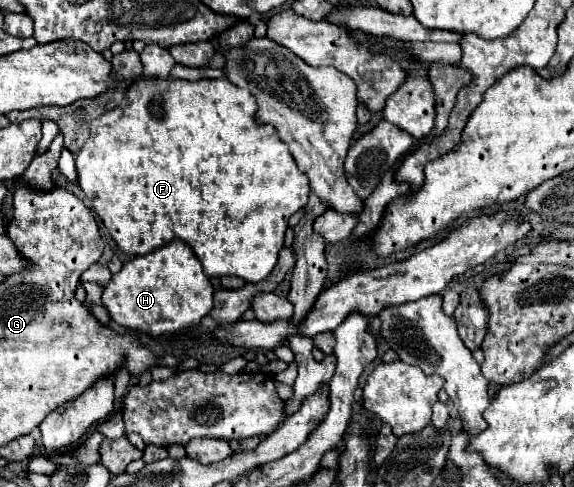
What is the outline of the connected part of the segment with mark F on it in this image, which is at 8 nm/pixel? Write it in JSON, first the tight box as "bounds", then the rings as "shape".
{"bounds":[75,76,309,282],"shape":[[[141,76],[137,82],[131,84],[131,88],[125,92],[125,98],[119,106],[113,110],[107,110],[105,114],[97,116],[91,122],[89,128],[89,138],[83,144],[83,148],[77,152],[75,162],[77,162],[77,182],[83,188],[85,196],[91,200],[97,216],[103,220],[105,228],[117,242],[117,246],[127,252],[127,254],[149,254],[155,248],[161,248],[169,244],[169,240],[179,238],[185,244],[193,248],[197,258],[203,264],[205,274],[209,276],[239,276],[247,282],[261,282],[267,278],[267,274],[275,268],[277,264],[277,254],[283,248],[283,234],[287,230],[287,220],[301,210],[307,204],[309,198],[309,184],[305,174],[297,168],[289,148],[281,138],[275,134],[273,126],[257,124],[253,120],[253,114],[257,112],[257,102],[255,96],[231,84],[229,80],[217,78],[217,80],[201,80],[201,82],[185,82],[185,80],[175,80],[175,78],[147,78]]]}

